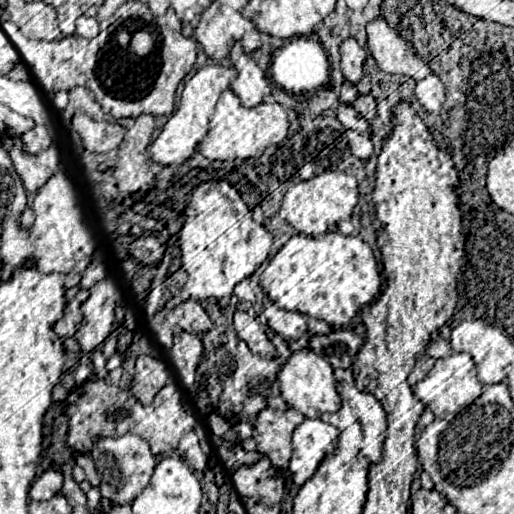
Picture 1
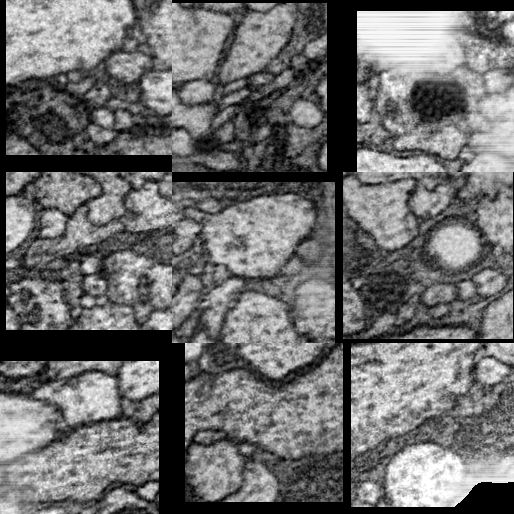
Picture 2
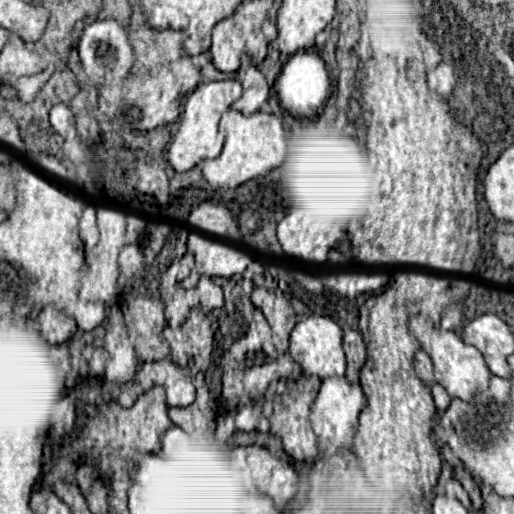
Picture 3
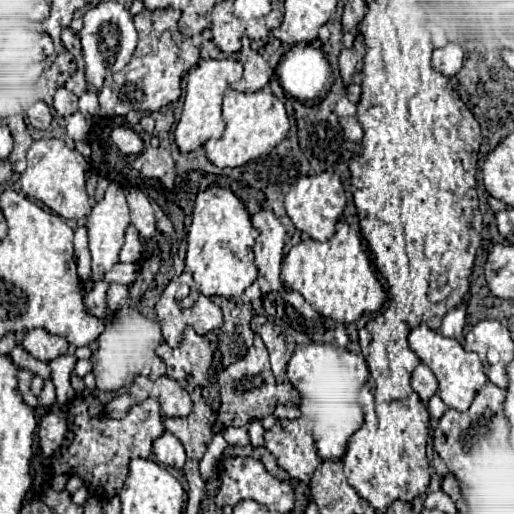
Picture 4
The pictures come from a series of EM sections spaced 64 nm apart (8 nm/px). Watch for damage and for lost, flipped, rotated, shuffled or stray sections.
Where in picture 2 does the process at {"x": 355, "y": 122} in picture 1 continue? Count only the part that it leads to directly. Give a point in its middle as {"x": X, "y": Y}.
{"x": 438, "y": 294}

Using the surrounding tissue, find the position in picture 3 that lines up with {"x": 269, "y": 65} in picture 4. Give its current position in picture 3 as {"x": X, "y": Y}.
{"x": 267, "y": 81}

